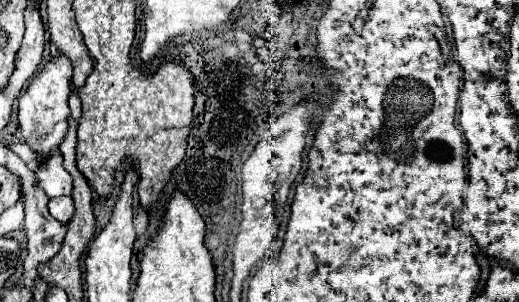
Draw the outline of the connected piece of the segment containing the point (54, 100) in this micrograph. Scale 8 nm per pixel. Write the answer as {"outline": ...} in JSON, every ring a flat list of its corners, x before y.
{"outline":[[57,52,35,78,29,80,23,96,19,98,19,124,25,136,25,142,41,154,41,158,49,158,55,148,63,142,67,134,67,116,69,112,69,78,73,76,71,60]]}

